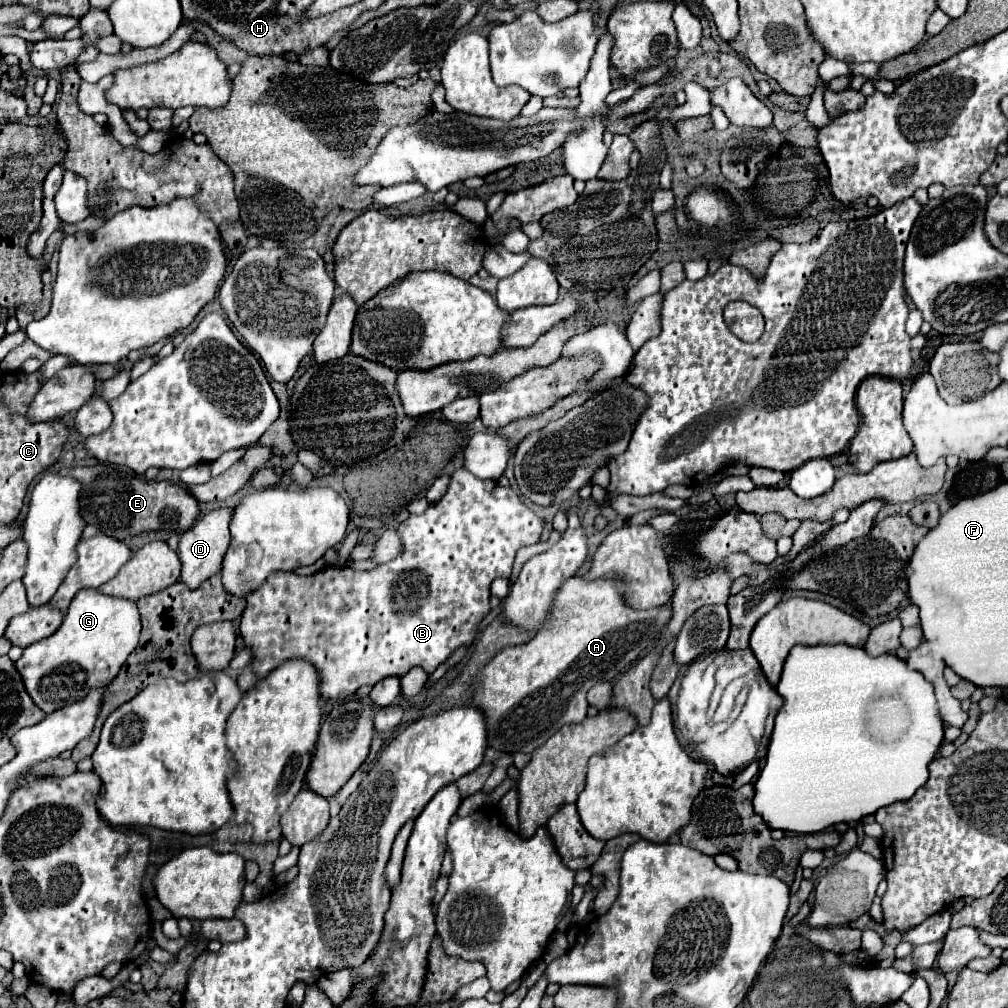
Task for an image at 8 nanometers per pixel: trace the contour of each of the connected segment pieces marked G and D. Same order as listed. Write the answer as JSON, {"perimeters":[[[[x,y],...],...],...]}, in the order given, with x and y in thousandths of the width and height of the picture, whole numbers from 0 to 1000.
{"perimeters":[[[[81,583],[73,591],[60,623],[52,631],[24,643],[16,665],[22,669],[30,692],[48,708],[85,692],[89,685],[109,679],[125,657],[125,651],[137,641],[139,625],[141,617],[133,595],[103,591],[99,585]]],[[[214,504],[208,506],[206,510],[202,510],[198,516],[192,518],[190,524],[187,524],[185,528],[175,528],[169,532],[167,540],[169,544],[175,546],[175,550],[179,552],[181,558],[181,575],[185,575],[185,579],[188,579],[188,583],[196,583],[196,579],[200,579],[202,575],[206,575],[208,571],[216,569],[220,563],[220,554],[226,546],[228,540],[228,516],[232,512],[232,504]]]]}

